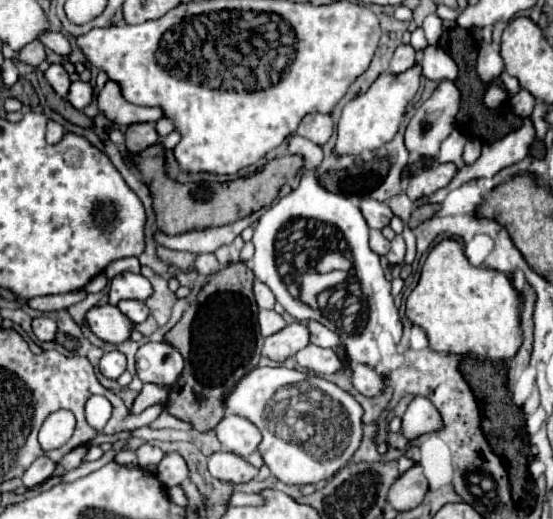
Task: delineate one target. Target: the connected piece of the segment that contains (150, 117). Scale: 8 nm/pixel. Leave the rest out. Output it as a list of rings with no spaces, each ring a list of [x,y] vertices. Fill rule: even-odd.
[[[107,81],[101,93],[97,95],[97,105],[105,113],[107,119],[111,119],[117,125],[133,125],[133,123],[155,123],[163,109],[159,107],[139,107],[129,103],[117,81]]]

